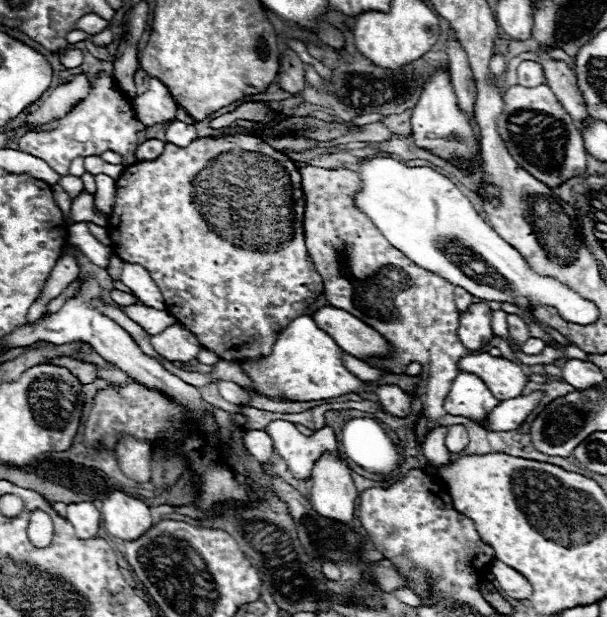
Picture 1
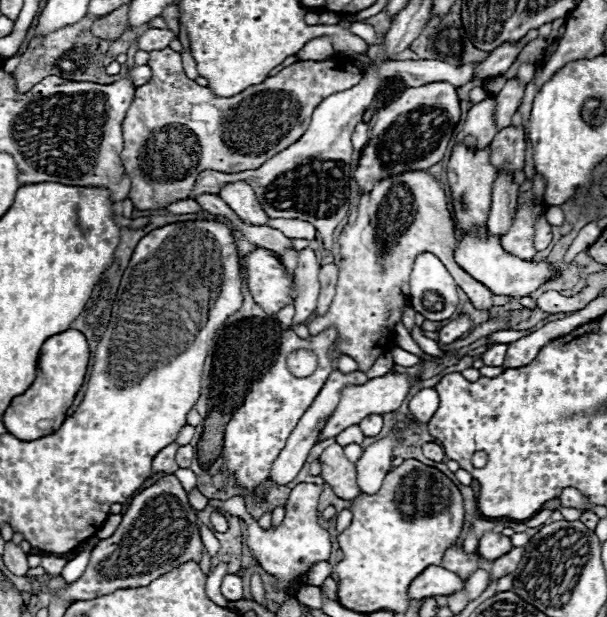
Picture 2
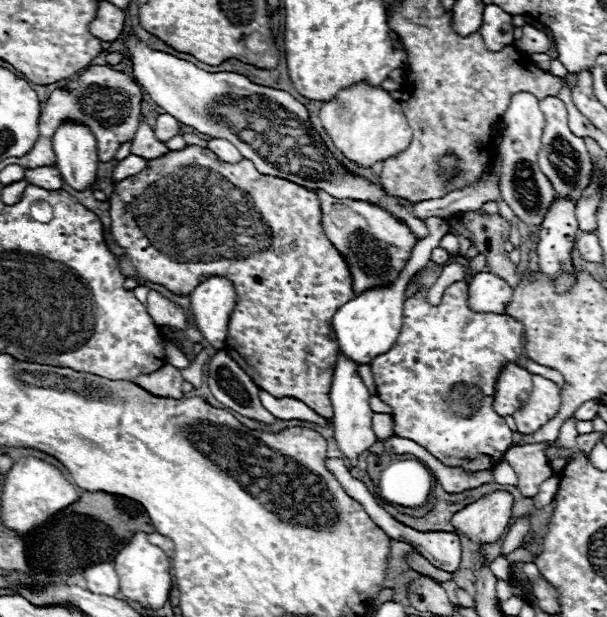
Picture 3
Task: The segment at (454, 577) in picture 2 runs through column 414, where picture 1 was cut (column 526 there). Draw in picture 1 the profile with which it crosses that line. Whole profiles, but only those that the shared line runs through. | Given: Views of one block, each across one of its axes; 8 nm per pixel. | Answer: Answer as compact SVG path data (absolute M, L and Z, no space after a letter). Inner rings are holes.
M494 560L490 566L490 572L496 578L496 586L500 586L500 592L514 600L528 600L532 596L530 582L514 568L506 566L500 560Z

